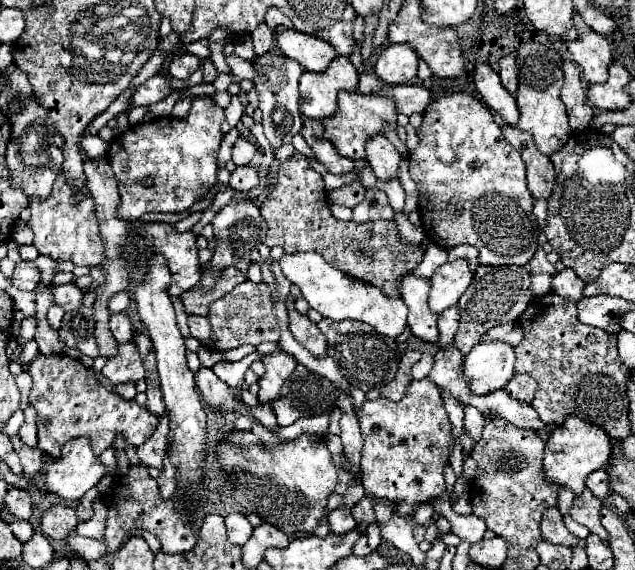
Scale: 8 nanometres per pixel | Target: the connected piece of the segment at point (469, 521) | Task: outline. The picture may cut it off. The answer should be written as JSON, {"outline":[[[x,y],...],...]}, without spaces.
{"outline":[[[449,503],[441,505],[441,513],[451,523],[451,533],[461,537],[463,541],[477,543],[483,539],[483,533],[487,527],[485,527],[485,521],[479,519],[477,515],[455,515]]]}

